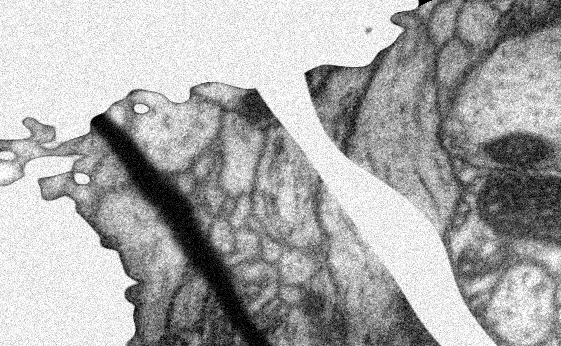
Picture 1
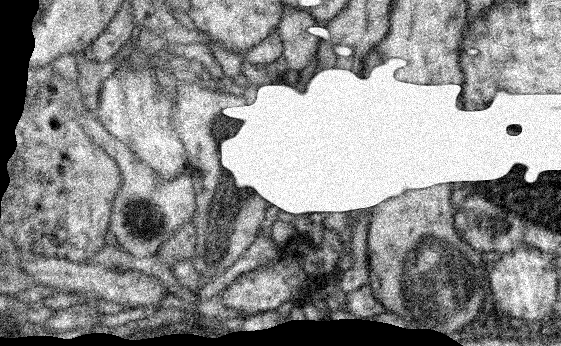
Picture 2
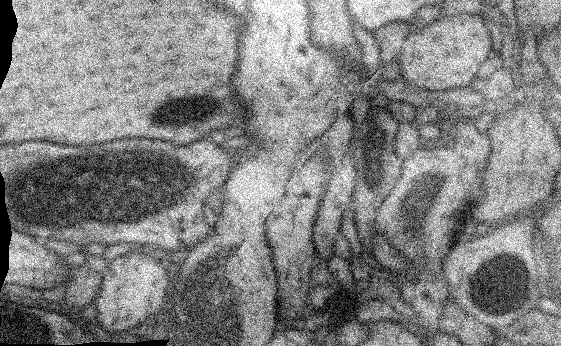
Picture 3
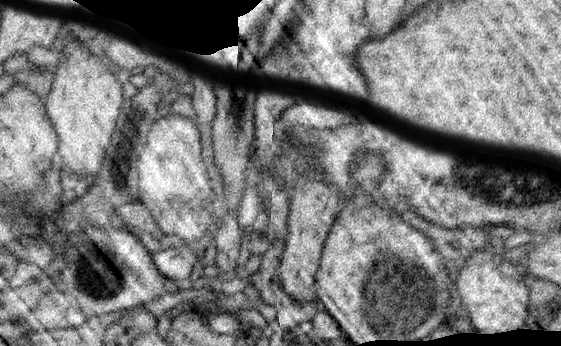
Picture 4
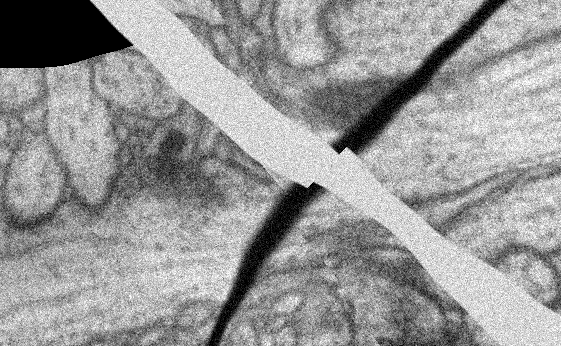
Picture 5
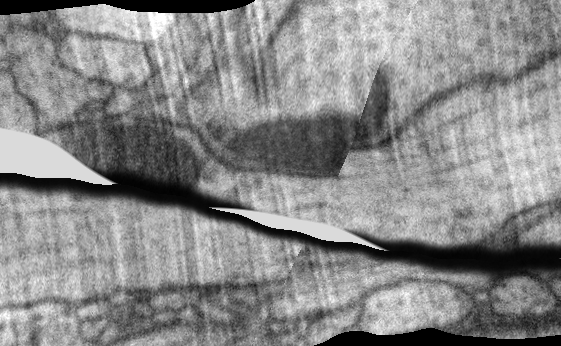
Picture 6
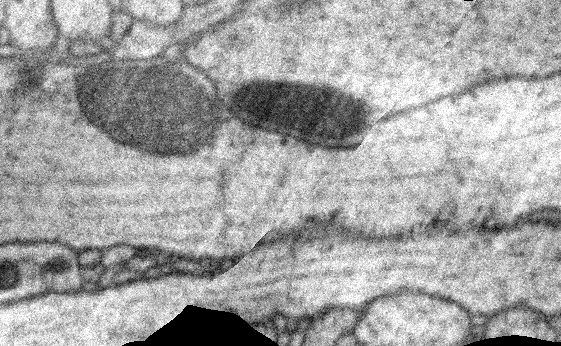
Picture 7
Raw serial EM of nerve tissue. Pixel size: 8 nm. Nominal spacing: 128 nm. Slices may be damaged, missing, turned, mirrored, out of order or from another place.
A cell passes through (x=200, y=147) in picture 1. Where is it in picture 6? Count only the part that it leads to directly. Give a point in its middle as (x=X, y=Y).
(x=125, y=65)

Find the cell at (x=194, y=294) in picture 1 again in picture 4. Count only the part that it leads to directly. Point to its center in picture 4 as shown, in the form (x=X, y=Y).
(x=118, y=345)

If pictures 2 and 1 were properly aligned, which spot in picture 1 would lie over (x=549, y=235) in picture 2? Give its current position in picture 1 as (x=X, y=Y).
(x=557, y=259)

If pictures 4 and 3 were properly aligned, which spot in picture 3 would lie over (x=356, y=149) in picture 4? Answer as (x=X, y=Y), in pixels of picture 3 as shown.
(x=272, y=168)

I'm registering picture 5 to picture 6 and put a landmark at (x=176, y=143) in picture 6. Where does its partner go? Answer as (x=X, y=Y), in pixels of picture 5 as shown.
(x=212, y=166)

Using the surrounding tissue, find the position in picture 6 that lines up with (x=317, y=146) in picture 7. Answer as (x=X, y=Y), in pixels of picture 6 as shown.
(x=304, y=178)

